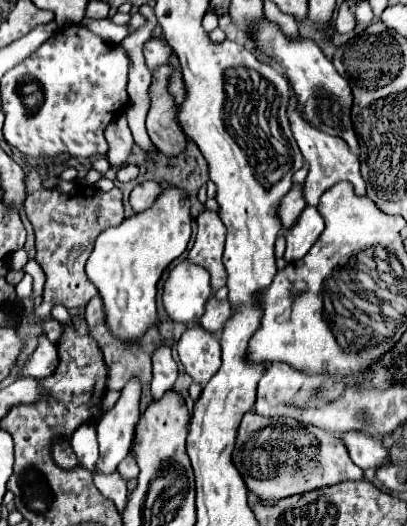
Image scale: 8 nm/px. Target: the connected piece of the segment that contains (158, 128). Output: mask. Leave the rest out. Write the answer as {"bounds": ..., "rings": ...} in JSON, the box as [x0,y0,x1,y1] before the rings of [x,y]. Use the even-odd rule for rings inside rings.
{"bounds":[147,65,185,157],"rings":[[[159,65],[153,71],[153,81],[149,87],[151,107],[147,113],[147,133],[153,145],[167,157],[175,157],[185,149],[185,135],[175,121],[173,97],[167,91],[169,75],[173,71],[167,65]]]}

